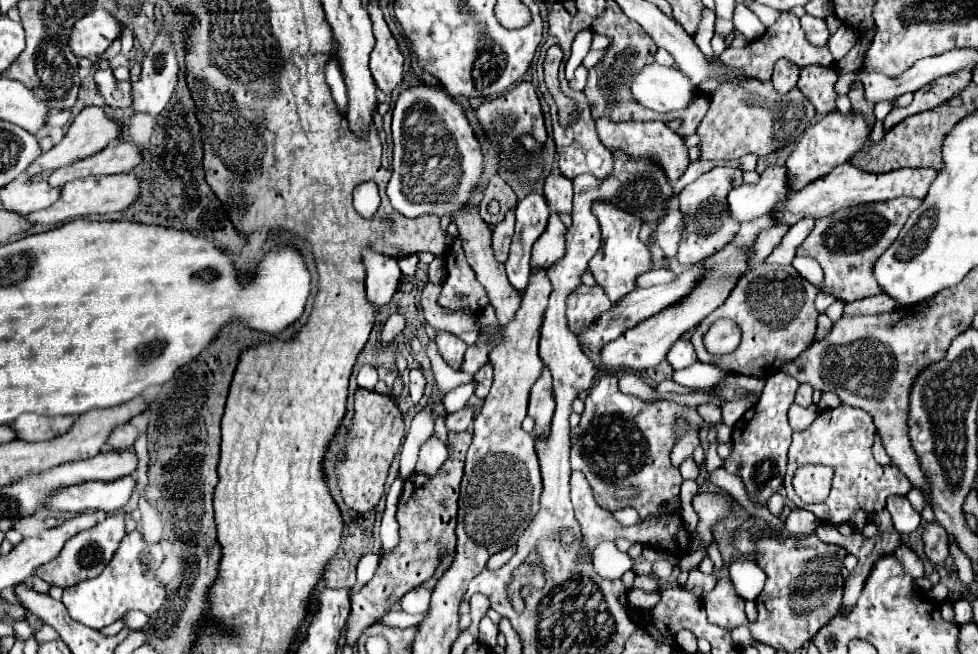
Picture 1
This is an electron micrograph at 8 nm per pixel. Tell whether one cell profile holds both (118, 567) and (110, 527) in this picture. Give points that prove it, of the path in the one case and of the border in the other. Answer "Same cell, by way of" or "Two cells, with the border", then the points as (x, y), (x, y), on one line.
Two cells, with the border (64, 589), (80, 584), (83, 580), (99, 576), (102, 569), (105, 569), (105, 566), (113, 558), (118, 545), (120, 545), (126, 533)

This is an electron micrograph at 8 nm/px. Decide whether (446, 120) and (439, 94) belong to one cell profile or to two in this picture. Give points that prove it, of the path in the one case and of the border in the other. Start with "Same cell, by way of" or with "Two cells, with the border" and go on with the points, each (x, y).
Same cell, by way of (449, 107)

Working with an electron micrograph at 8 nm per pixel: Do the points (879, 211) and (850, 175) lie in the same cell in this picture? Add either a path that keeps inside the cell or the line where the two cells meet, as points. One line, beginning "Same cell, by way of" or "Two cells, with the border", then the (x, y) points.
Two cells, with the border (816, 219), (833, 215), (837, 210), (852, 208), (859, 204), (892, 200), (893, 198), (900, 197), (922, 199)

